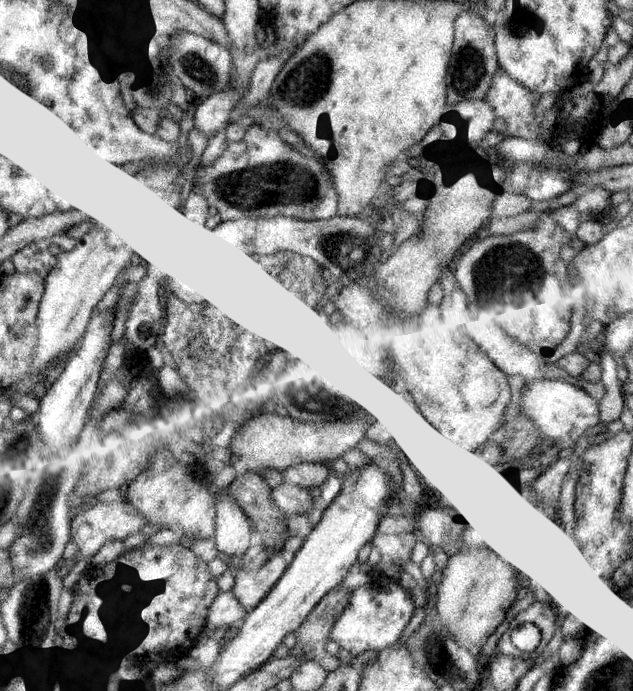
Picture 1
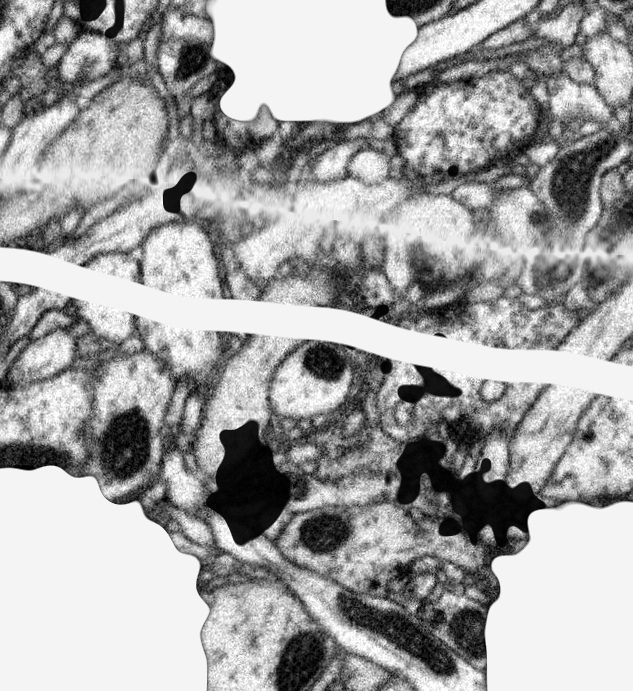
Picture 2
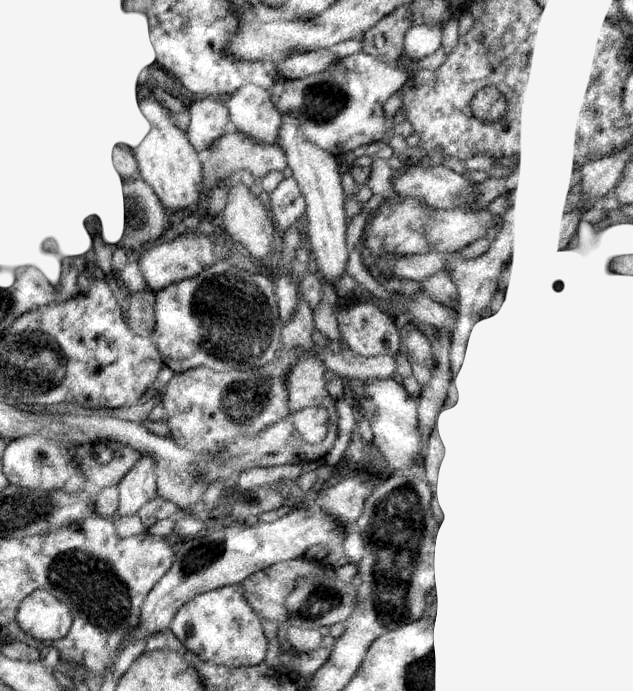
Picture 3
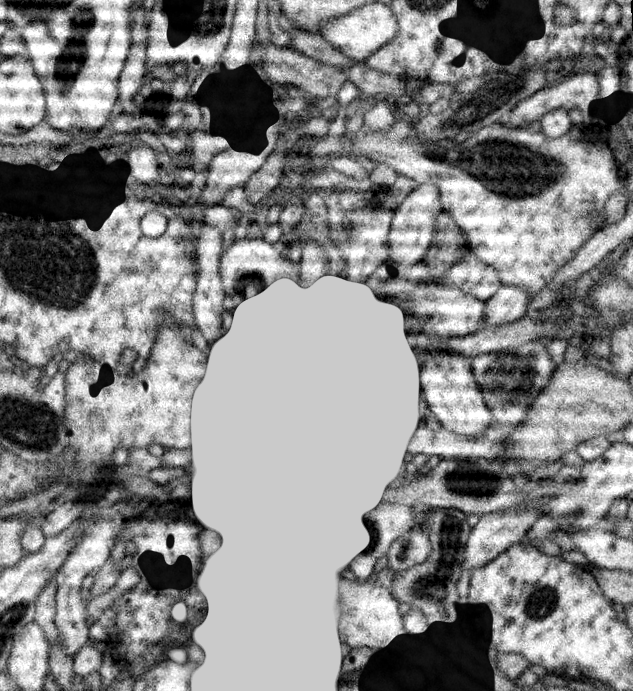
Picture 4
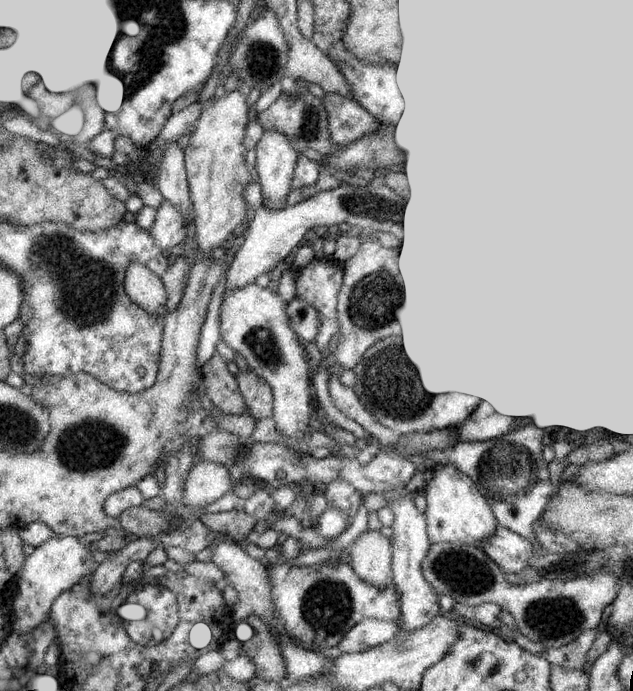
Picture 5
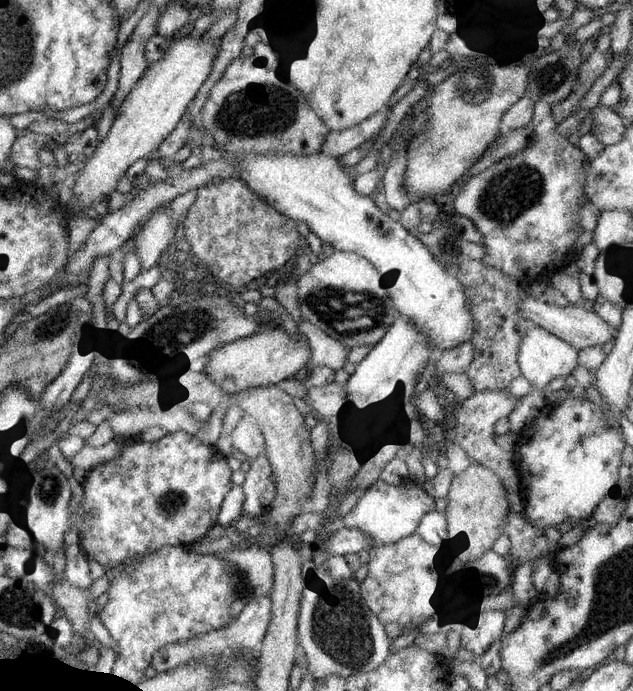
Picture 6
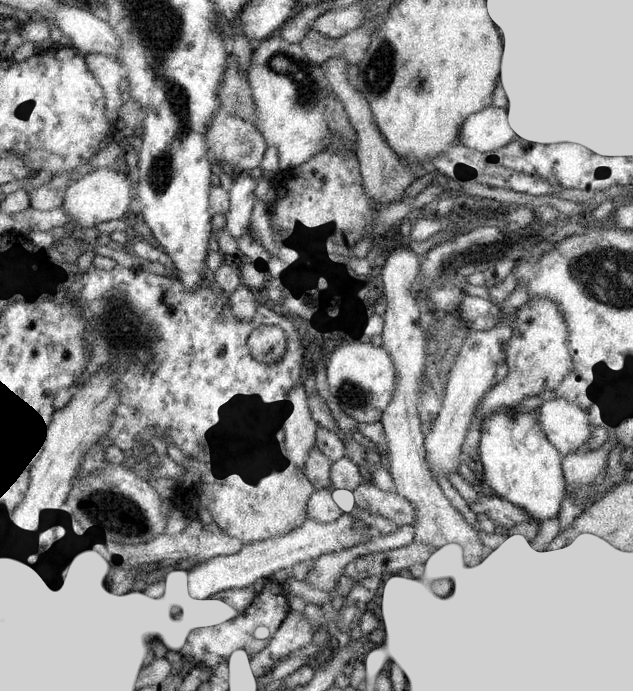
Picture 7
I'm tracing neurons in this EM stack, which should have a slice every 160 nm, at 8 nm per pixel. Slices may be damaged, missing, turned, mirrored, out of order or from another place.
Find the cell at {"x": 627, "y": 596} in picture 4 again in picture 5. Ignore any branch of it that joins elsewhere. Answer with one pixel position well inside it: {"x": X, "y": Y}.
{"x": 571, "y": 687}

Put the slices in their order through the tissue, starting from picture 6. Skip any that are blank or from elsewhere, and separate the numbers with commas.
6, 1, 2, 7, 4, 5, 3

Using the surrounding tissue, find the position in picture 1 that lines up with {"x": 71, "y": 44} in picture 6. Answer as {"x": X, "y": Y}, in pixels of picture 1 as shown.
{"x": 87, "y": 107}

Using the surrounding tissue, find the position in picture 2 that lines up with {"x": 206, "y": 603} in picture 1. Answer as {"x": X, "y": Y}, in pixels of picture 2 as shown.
{"x": 398, "y": 135}

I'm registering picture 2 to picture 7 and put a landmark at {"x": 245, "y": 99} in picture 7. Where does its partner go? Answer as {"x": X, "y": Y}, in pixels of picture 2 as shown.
{"x": 423, "y": 656}

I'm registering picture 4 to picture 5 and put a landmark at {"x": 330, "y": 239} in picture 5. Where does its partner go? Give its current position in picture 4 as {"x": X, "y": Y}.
{"x": 298, "y": 177}

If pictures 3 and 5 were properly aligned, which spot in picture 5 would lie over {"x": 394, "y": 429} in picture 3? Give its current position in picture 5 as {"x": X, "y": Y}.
{"x": 231, "y": 290}

